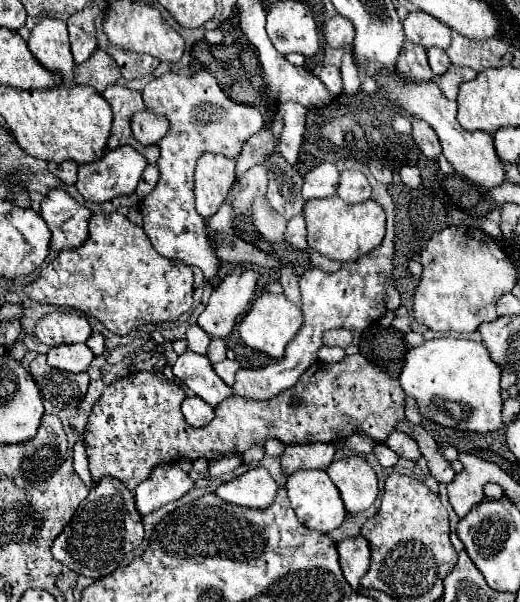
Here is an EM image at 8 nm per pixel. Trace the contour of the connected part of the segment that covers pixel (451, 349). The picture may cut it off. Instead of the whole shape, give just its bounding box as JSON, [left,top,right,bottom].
[400,337,502,433]

